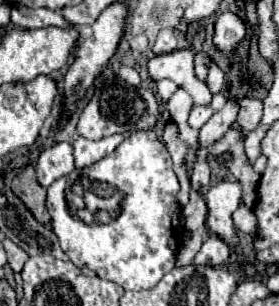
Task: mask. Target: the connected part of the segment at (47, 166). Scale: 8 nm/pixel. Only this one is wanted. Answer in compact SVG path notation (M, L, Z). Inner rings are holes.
M55 143L39 155L37 181L43 187L49 187L53 181L69 175L73 169L73 147L69 143Z

